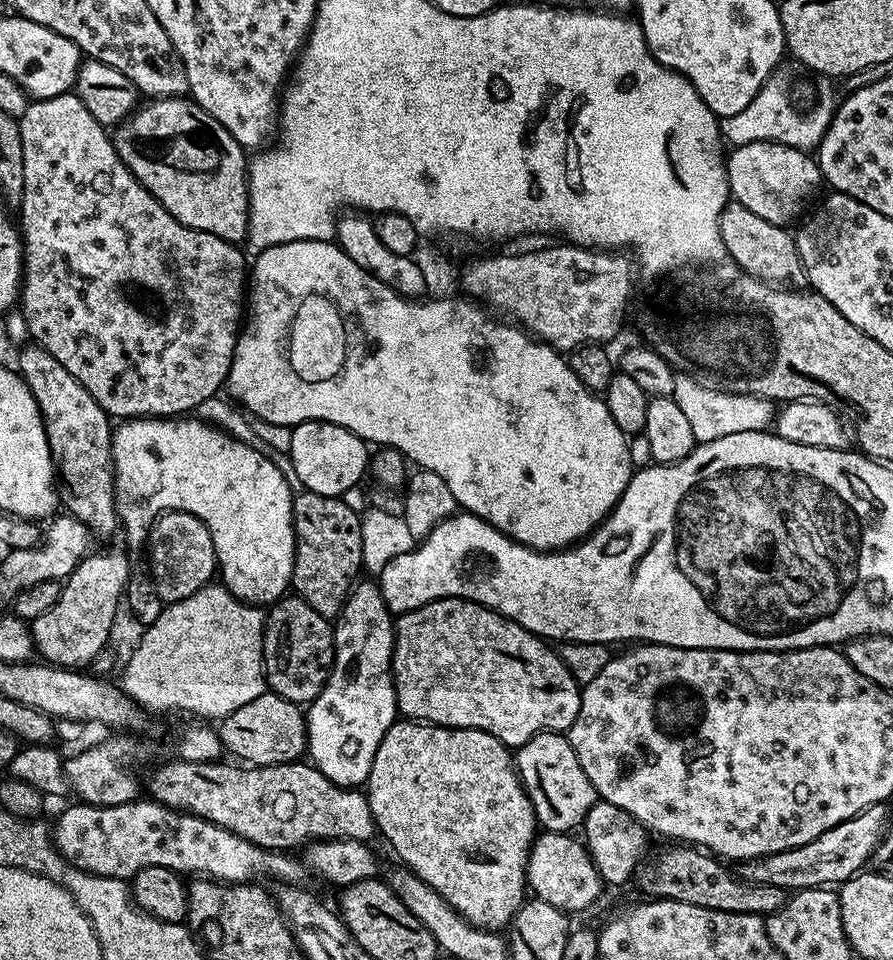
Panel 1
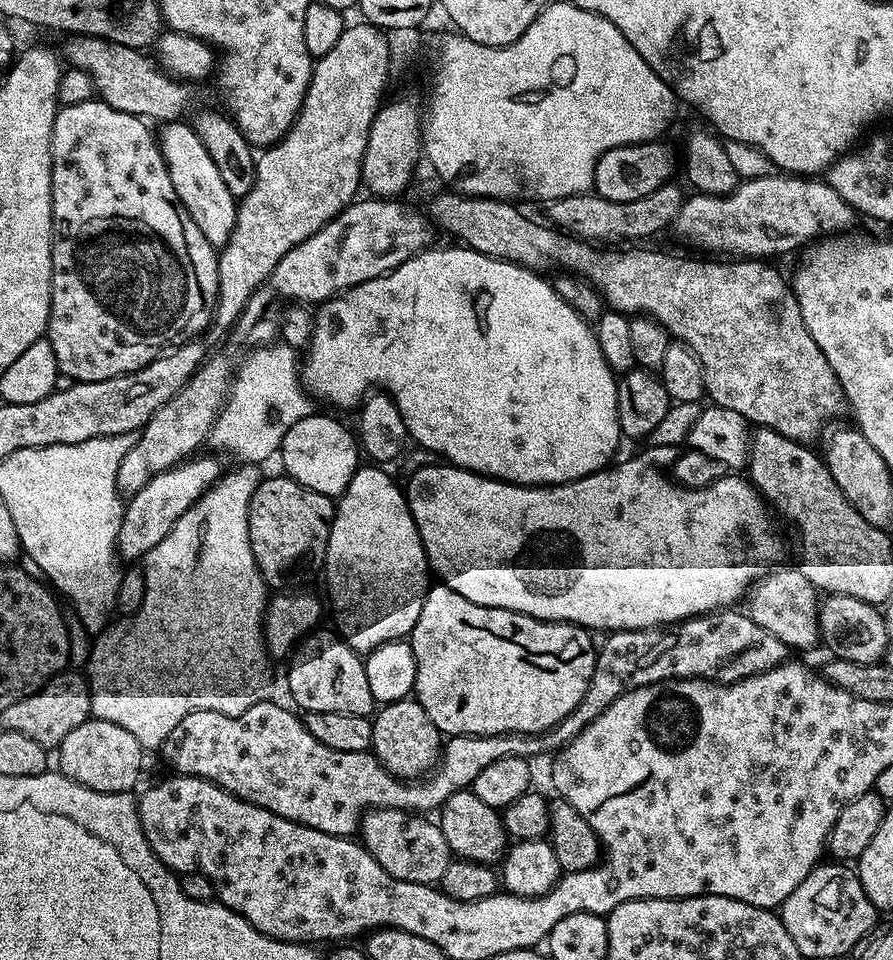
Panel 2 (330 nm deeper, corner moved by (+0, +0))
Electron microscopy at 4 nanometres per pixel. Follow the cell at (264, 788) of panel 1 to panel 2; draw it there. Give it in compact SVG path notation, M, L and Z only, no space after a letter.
M369 808L360 819L359 839L369 854L390 874L399 880L415 884L439 885L454 857L439 823L402 808Z

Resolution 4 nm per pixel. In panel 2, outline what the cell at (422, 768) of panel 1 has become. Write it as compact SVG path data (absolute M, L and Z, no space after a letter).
M415 698L383 705L375 713L372 728L373 740L370 751L390 774L402 780L414 780L436 767L442 751L442 733L436 729L434 722L430 722L426 710L422 710Z

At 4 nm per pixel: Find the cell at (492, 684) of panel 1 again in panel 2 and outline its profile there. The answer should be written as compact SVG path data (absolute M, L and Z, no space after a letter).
M439 582L433 583L422 602L422 614L418 614L418 622L414 622L414 630L410 637L414 662L416 663L416 687L414 698L426 710L430 722L445 737L449 736L507 736L509 734L535 734L552 728L562 718L570 715L580 705L586 690L590 686L590 678L596 665L596 649L590 644L589 629L580 628L576 624L564 624L560 620L539 620L521 612L511 612L505 608L478 606L462 594L450 590L450 586Z

